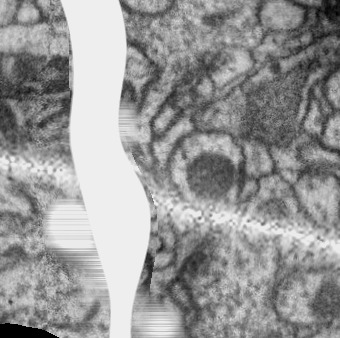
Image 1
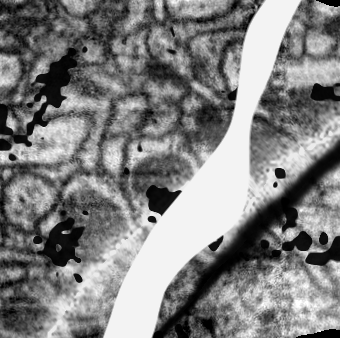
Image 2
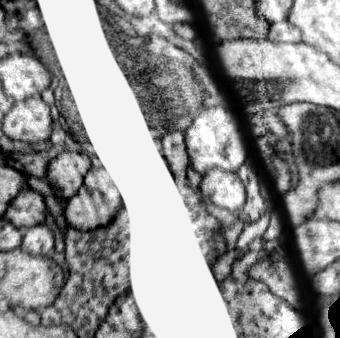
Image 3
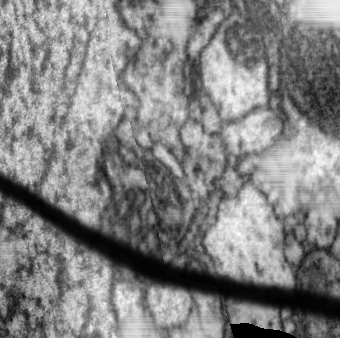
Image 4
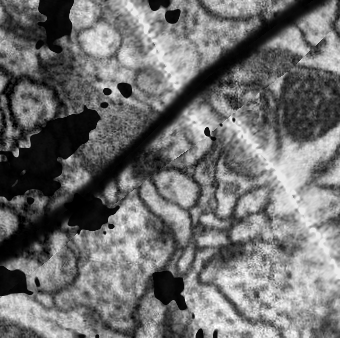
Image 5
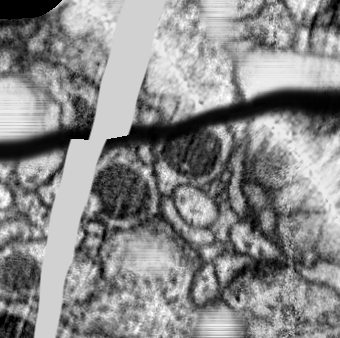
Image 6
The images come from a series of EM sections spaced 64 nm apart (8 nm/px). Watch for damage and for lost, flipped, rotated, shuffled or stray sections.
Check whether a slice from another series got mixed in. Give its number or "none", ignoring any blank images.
4

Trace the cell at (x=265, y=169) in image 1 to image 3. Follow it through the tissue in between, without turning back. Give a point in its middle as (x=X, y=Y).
(x=101, y=267)

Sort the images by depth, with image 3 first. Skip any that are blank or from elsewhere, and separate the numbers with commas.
3, 5, 1, 6, 2

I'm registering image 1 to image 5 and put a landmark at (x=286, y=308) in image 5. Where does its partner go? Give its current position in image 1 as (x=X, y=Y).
(x=36, y=306)

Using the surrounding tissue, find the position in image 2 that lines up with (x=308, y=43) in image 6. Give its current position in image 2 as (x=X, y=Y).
(x=317, y=48)

